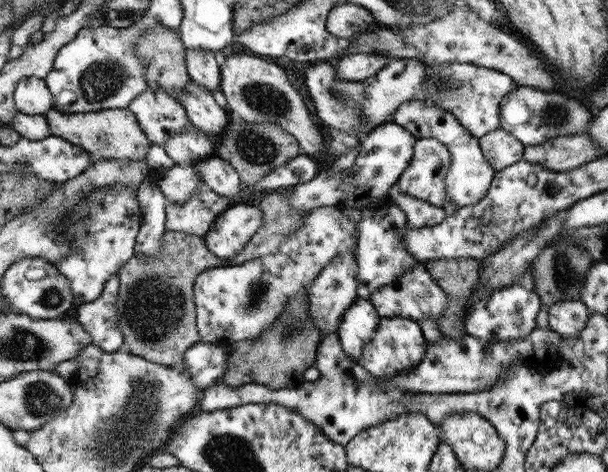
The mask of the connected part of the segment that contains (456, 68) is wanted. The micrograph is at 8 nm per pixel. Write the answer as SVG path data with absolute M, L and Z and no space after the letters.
M423 62L428 76L422 88L433 104L453 114L457 122L475 138L479 139L500 129L501 100L517 86L515 80L496 69L482 68L461 62L428 64Z

